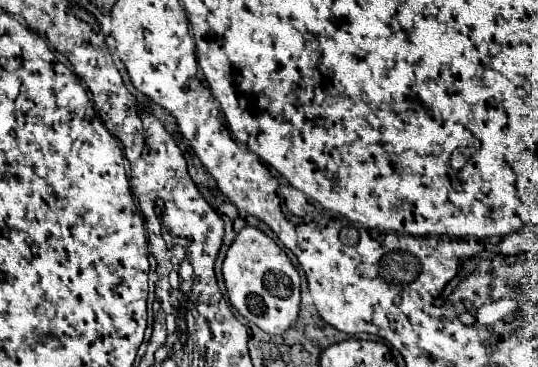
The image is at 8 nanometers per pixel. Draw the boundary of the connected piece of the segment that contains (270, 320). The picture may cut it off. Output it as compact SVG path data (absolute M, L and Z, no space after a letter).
M245 226L233 240L223 262L223 280L231 306L267 334L283 334L299 314L299 272L273 238L253 226Z

